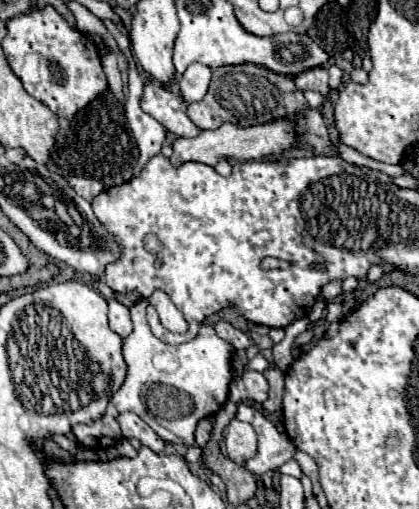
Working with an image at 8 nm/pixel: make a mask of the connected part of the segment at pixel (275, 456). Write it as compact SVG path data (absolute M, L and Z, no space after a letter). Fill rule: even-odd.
M239 404L237 410L237 420L241 422L249 422L257 436L261 436L261 444L257 450L257 456L245 462L245 468L253 474L253 476L261 476L267 470L275 470L279 466L283 466L287 460L293 458L295 446L293 442L281 434L263 414L259 414L255 408Z

